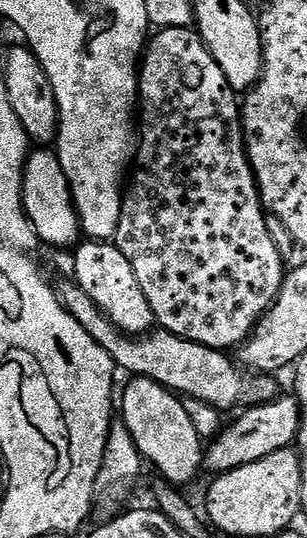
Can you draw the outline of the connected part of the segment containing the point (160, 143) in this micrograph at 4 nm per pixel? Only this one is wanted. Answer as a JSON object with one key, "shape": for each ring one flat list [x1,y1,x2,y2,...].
{"shape":[[170,27,159,30,147,42,138,76,140,78,138,148,130,180,123,192,122,215,118,219,118,231,114,244,117,249,122,251,122,255,126,255,130,267,134,267,134,279,138,279,138,287,142,287,142,295,146,295,146,303,150,303,150,311,156,316,156,325,163,332,173,333,182,339,205,345,211,349,235,350,251,337,257,321,276,302,276,297,280,294,280,288,286,276,284,261,280,258,280,249,276,246,271,231,268,230,269,218,266,216,264,204,260,201,260,189,256,186,256,176,252,173,252,165,248,161,248,151,244,148,241,102,228,85,226,75,222,75,222,67,218,67,214,55,210,55,206,43,192,27]]}

